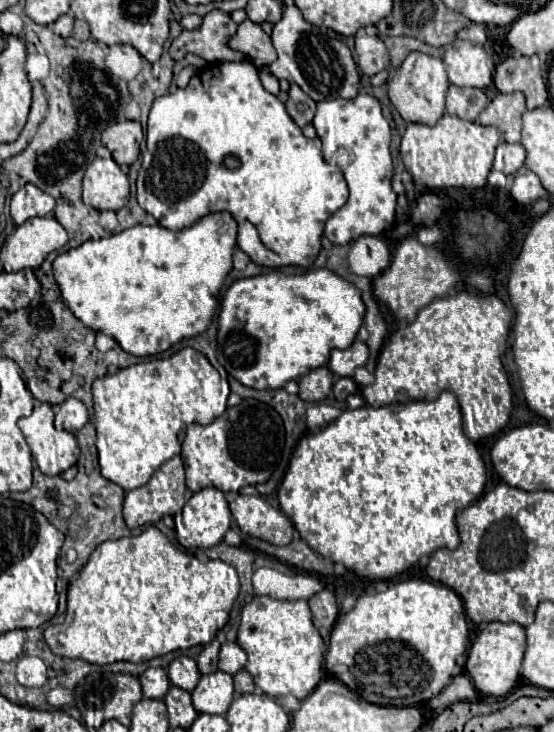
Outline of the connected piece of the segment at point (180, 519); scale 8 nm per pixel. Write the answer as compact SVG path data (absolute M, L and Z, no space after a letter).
M213 486L195 492L185 502L182 511L175 515L174 524L178 543L185 549L203 548L205 550L205 548L217 546L231 526L231 512L229 512L225 494Z

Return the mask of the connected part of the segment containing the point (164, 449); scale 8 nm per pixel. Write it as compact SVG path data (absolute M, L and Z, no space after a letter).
M183 348L169 358L139 362L135 366L119 370L113 376L97 378L93 382L93 423L97 436L95 446L99 452L101 474L107 480L119 484L125 492L147 484L153 472L163 462L167 462L169 458L181 452L179 444L189 424L209 424L225 412L230 392L228 380L222 378L209 364L209 360L193 348Z

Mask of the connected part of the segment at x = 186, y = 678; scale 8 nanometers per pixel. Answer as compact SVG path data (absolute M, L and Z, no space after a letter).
M179 656L169 666L169 680L173 686L179 686L187 692L191 692L201 678L201 672L197 668L197 662L189 656Z

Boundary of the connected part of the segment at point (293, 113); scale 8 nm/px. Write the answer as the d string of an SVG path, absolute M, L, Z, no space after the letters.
M291 84L291 90L289 90L289 100L287 100L287 112L289 116L295 120L295 124L299 128L307 126L313 116L315 116L315 102L297 86L297 84Z

